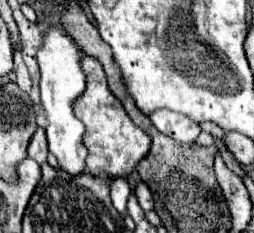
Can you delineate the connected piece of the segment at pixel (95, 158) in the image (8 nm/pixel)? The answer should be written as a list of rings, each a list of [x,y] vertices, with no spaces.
[[[83,56],[81,68],[87,76],[87,88],[81,94],[81,98],[77,98],[73,112],[85,124],[87,130],[85,132],[85,146],[89,148],[87,168],[95,176],[107,174],[109,178],[127,178],[135,170],[137,162],[145,158],[145,154],[149,152],[151,138],[145,132],[141,132],[139,126],[133,124],[133,120],[125,114],[125,108],[117,102],[117,98],[109,90],[103,66],[95,58]]]

